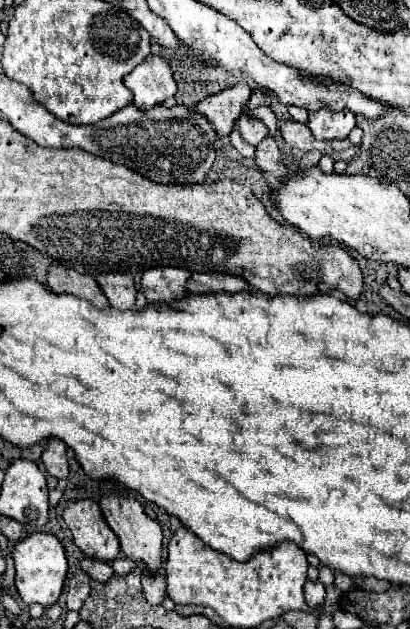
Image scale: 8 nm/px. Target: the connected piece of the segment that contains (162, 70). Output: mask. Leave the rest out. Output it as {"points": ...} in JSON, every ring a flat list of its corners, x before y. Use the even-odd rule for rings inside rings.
{"points":[[149,55,129,75,125,75,125,87,133,93,133,105,141,111,151,109,177,93,177,83,169,63,159,55]]}

